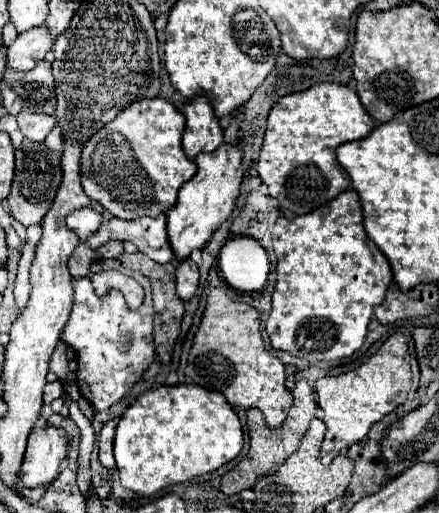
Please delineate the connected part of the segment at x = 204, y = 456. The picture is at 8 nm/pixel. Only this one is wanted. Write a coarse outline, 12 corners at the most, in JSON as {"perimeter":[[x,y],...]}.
{"perimeter":[[197,384],[143,392],[113,442],[141,496],[213,472],[239,416]]}

